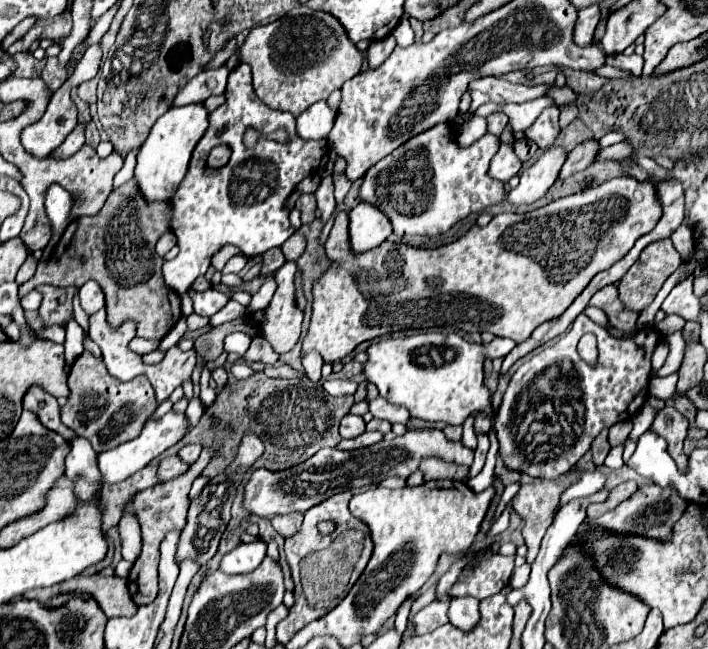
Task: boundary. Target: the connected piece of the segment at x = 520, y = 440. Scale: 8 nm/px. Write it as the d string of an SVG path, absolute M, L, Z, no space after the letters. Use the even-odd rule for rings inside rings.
M578 315L572 329L562 335L554 345L548 345L542 349L538 355L534 355L528 363L524 363L510 379L510 385L506 389L506 395L502 399L502 407L494 415L492 423L498 433L500 441L500 453L504 457L506 467L528 473L530 477L540 477L540 479L556 479L568 469L572 469L582 455L590 449L592 439L602 431L618 423L622 417L632 419L638 409L644 405L644 389L648 393L648 383L650 383L650 359L654 351L654 343L658 339L658 331L646 329L646 339L640 345L640 335L636 333L634 337L628 339L618 339L612 337L604 327L596 325L588 315ZM584 333L594 333L598 339L598 365L590 367L578 357L576 345Z

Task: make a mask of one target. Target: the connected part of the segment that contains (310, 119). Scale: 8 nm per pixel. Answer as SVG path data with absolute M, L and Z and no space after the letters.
M316 101L296 117L296 133L302 139L324 139L328 137L336 119L336 111L326 101Z

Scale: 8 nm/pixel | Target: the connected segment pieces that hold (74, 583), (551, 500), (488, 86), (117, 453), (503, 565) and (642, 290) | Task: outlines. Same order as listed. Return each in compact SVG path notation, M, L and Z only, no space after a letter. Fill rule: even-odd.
M80 573L78 577L58 583L58 585L52 585L48 589L34 589L30 593L24 593L24 597L38 599L40 603L48 603L50 597L54 599L60 593L74 593L74 591L92 593L96 597L98 605L102 607L102 611L106 613L106 617L120 617L120 615L130 617L138 609L128 593L128 581L118 575L84 577L84 573Z
M566 475L556 481L534 481L522 483L516 499L514 511L524 517L524 539L528 545L528 563L538 555L540 541L544 537L546 527L552 523L552 513L558 507L560 493L578 481L578 475ZM542 483L544 483L544 499L542 499Z
M480 77L476 81L470 81L468 93L472 95L472 107L470 113L474 113L480 105L494 101L494 103L526 103L538 97L544 97L554 85L552 83L540 83L540 85L514 85L500 77Z
M170 411L162 419L150 421L136 439L132 439L124 445L118 445L116 449L100 453L96 461L98 461L98 471L102 475L102 479L100 479L102 485L114 485L118 481L124 481L130 475L134 475L136 471L140 471L142 467L146 467L154 457L158 457L162 451L166 451L168 447L178 443L184 437L184 429L186 429L186 417L182 413L172 413Z
M494 553L492 557L478 561L472 571L464 573L464 577L458 577L448 595L450 597L472 595L476 599L486 599L490 595L500 593L502 587L510 583L512 571L514 571L514 557Z
M660 239L650 243L640 253L638 261L620 279L620 301L628 309L640 313L654 301L662 283L680 265L682 257L672 245L672 239Z

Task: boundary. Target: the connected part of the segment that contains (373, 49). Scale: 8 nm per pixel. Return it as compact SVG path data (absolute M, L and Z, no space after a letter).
M388 35L388 37L380 39L380 41L372 41L370 47L368 47L368 63L370 63L370 67L382 65L390 57L394 47L396 47L396 41L394 41L392 35Z

